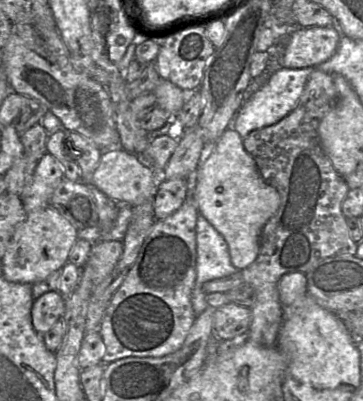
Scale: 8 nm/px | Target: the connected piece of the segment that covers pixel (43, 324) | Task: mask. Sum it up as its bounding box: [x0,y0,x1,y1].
[31,291,65,335]

